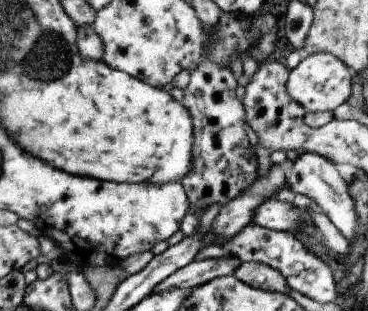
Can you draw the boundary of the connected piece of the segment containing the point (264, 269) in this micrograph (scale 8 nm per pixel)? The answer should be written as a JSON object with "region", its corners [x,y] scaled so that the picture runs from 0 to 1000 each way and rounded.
{"region":[[[696,839],[649,846],[639,884],[674,920],[720,936],[785,949],[793,932],[772,891],[723,846]]]}

